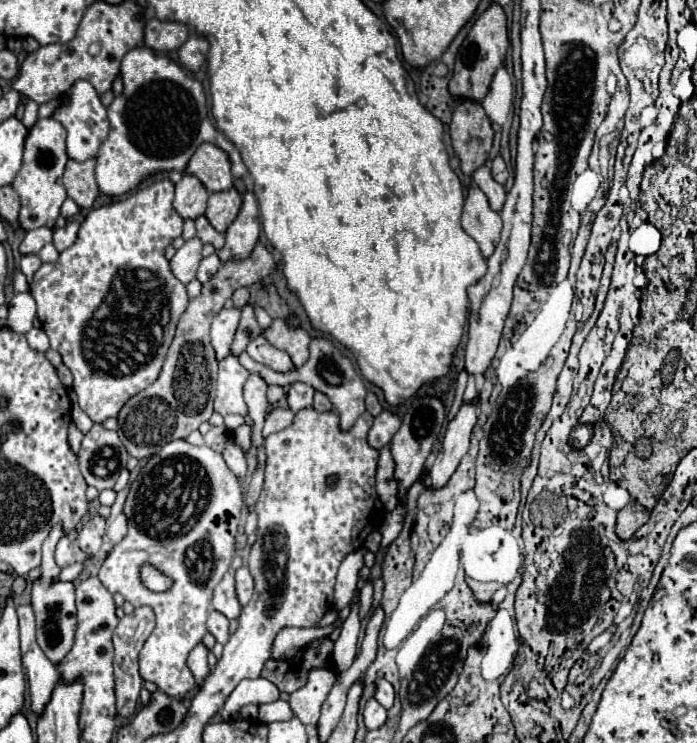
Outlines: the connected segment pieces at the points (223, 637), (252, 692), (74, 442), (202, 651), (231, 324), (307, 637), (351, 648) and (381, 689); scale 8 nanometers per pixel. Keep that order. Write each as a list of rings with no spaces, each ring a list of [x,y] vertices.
[[[211,611],[207,619],[207,631],[217,639],[217,643],[225,645],[229,639],[229,619],[219,611]]]
[[[263,677],[243,679],[233,689],[233,693],[229,695],[229,699],[225,701],[225,705],[221,709],[221,717],[225,721],[231,721],[231,719],[235,719],[237,711],[243,705],[249,705],[249,703],[261,705],[261,703],[271,703],[271,701],[277,701],[277,699],[279,699],[279,689],[271,681],[267,681]]]
[[[71,421],[71,423],[69,423],[69,445],[71,445],[73,453],[79,451],[79,447],[81,447],[81,439],[83,439],[83,433],[81,433],[81,431],[75,427],[75,423]]]
[[[199,643],[199,645],[189,653],[187,665],[189,665],[191,673],[195,675],[197,683],[201,683],[201,681],[209,675],[209,665],[207,665],[207,647]]]
[[[231,307],[231,309],[223,309],[213,319],[211,343],[213,343],[213,349],[215,349],[217,361],[221,361],[221,359],[231,355],[231,341],[233,341],[235,329],[239,325],[239,317],[241,317],[241,309]]]
[[[339,619],[329,627],[309,627],[309,629],[287,627],[287,629],[283,629],[273,643],[273,659],[277,659],[277,661],[293,659],[295,653],[305,649],[313,639],[331,635],[337,629],[337,625],[339,625]]]
[[[359,591],[351,603],[351,613],[349,617],[343,621],[341,625],[341,633],[339,639],[335,641],[335,649],[333,649],[333,663],[337,667],[337,671],[345,671],[351,667],[351,663],[355,661],[357,655],[357,635],[359,635]]]
[[[377,679],[377,681],[375,681],[375,687],[377,687],[377,691],[375,691],[375,699],[377,699],[385,709],[391,709],[393,699],[395,699],[393,685],[391,685],[389,681],[385,681],[385,679]]]

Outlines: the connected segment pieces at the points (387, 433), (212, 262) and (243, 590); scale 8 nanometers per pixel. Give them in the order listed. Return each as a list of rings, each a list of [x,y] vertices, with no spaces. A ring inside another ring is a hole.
[[[383,411],[383,413],[377,415],[375,421],[373,421],[373,427],[371,427],[369,437],[367,437],[369,445],[371,445],[373,449],[381,451],[385,445],[391,443],[391,439],[393,439],[393,435],[397,433],[399,425],[401,425],[401,419],[399,419],[395,413]]]
[[[215,253],[209,255],[209,257],[205,257],[205,259],[201,261],[199,271],[197,271],[197,279],[199,279],[201,283],[207,283],[207,281],[217,273],[219,267],[221,267],[221,261],[219,261],[219,257],[217,257]]]
[[[239,567],[237,573],[235,573],[235,587],[237,587],[237,597],[239,597],[239,603],[241,607],[245,607],[253,595],[253,577],[249,573],[247,567]]]

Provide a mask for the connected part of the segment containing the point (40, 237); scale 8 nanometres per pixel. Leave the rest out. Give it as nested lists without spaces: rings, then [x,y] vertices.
[[[37,227],[25,233],[25,239],[21,243],[21,253],[39,253],[39,249],[45,243],[51,243],[53,239],[53,229],[51,227]]]

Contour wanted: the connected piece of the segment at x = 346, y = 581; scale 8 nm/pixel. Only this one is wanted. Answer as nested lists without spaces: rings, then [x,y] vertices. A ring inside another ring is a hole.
[[[357,549],[357,551],[349,553],[339,567],[337,583],[335,583],[335,607],[337,607],[337,611],[347,607],[355,595],[357,581],[359,581],[359,569],[365,565],[363,553],[365,553],[365,549]]]

